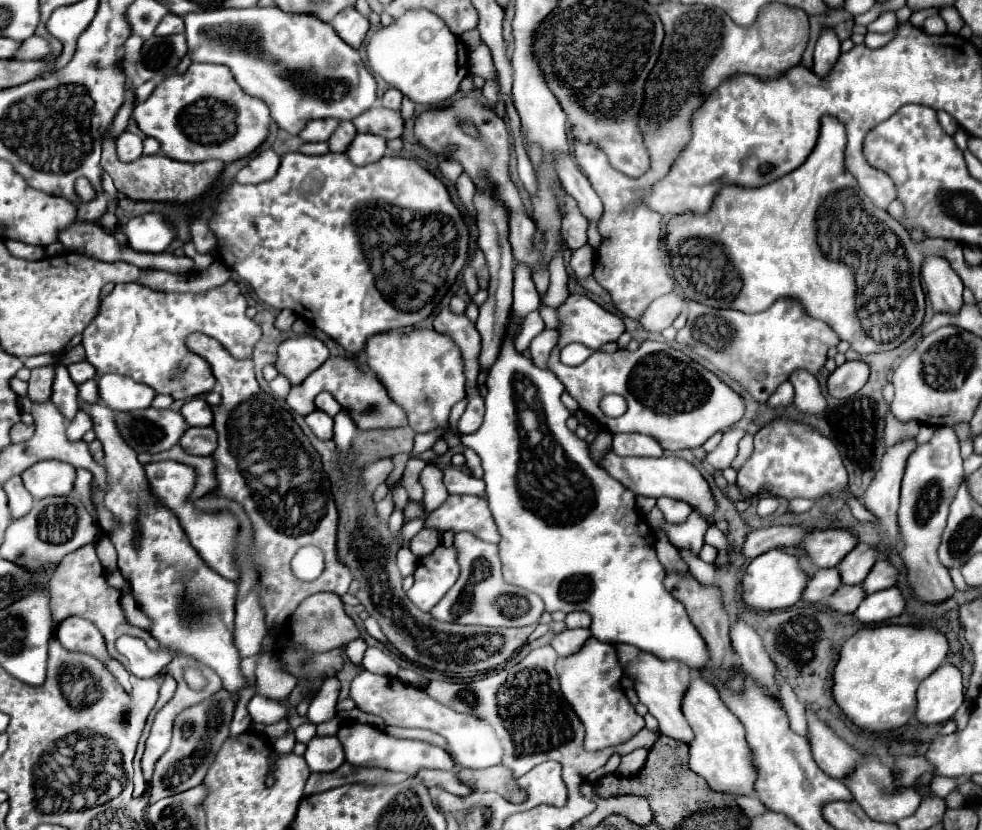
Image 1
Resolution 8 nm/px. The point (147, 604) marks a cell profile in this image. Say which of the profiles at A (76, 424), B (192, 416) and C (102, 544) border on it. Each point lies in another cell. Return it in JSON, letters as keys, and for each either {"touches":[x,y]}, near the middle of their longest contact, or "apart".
{"A":{"touches":[89,416]},"B":"apart","C":{"touches":[114,549]}}

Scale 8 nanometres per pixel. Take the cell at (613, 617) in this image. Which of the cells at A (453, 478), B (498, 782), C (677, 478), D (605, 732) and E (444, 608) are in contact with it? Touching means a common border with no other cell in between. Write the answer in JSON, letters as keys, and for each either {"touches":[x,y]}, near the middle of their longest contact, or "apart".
{"A":{"touches":[485,487]},"B":"apart","C":{"touches":[616,478]},"D":{"touches":[602,641]},"E":{"touches":[517,585]}}

